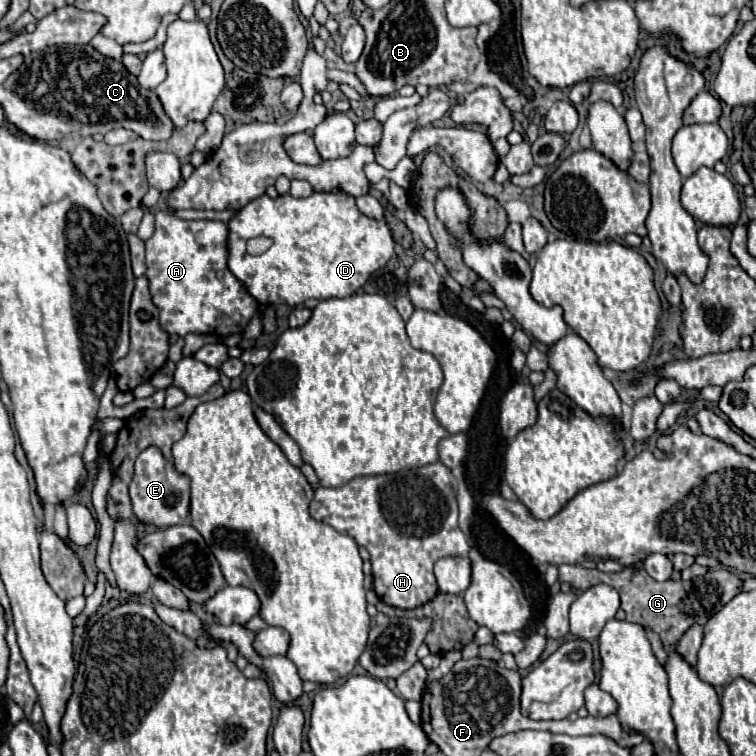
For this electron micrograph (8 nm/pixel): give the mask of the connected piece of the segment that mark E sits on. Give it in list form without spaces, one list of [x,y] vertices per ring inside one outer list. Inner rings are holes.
[[[148,446],[136,458],[136,472],[128,486],[128,494],[132,500],[132,510],[144,524],[154,524],[158,528],[186,524],[190,516],[190,478],[180,474],[172,462],[168,462],[160,448]]]

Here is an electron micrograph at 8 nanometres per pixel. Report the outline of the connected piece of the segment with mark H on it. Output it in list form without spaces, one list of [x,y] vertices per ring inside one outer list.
[[[442,462],[402,470],[396,474],[362,476],[350,480],[340,488],[320,486],[310,502],[310,516],[342,534],[352,536],[358,546],[364,546],[370,552],[374,590],[382,602],[396,608],[418,608],[438,594],[438,584],[432,572],[434,562],[442,556],[468,556],[470,550],[468,538],[458,528],[458,504],[454,484],[456,482],[450,470]]]

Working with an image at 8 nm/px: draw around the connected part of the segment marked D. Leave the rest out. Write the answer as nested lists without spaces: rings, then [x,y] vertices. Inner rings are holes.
[[[314,192],[308,198],[292,198],[290,194],[270,198],[260,196],[246,204],[230,222],[230,236],[228,236],[228,268],[230,272],[246,284],[248,292],[260,302],[260,304],[288,304],[288,306],[300,306],[308,298],[326,300],[326,298],[344,298],[360,290],[372,272],[382,268],[394,254],[394,240],[388,232],[388,226],[384,220],[374,220],[364,216],[358,208],[352,196],[344,192],[326,194],[326,192]],[[256,236],[268,236],[274,238],[274,244],[270,250],[266,250],[260,256],[250,256],[246,252],[246,242]]]

